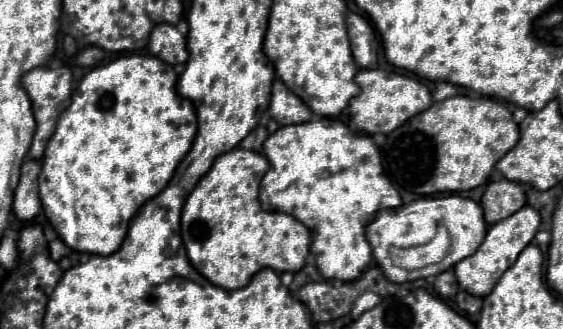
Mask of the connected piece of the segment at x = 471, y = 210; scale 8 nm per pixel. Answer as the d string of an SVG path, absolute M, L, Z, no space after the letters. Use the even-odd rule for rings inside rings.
M440 196L440 198L418 198L410 204L404 204L400 208L388 208L388 210L380 210L376 214L376 220L372 224L366 226L366 238L372 246L372 254L376 264L382 268L384 276L390 282L402 284L402 282L412 282L418 278L428 278L428 276L438 276L446 270L450 270L454 264L458 264L462 258L468 258L470 254L474 254L474 250L478 250L478 246L482 244L482 238L486 236L486 222L482 218L482 208L480 204L476 204L470 198L462 198L462 196ZM444 224L452 236L452 246L450 246L450 254L432 266L424 266L418 270L404 270L404 268L396 268L390 262L390 246L398 246L398 248L408 248L408 246L418 246L418 244L426 244L434 238L436 234L436 226Z

